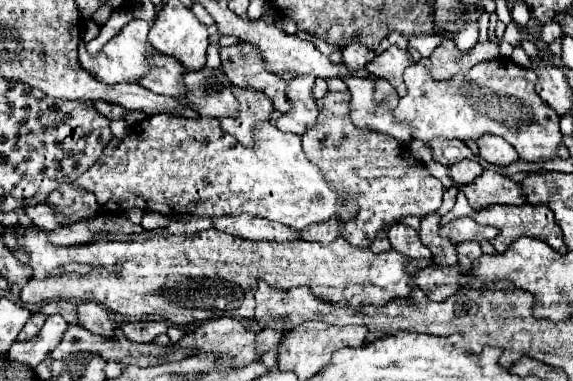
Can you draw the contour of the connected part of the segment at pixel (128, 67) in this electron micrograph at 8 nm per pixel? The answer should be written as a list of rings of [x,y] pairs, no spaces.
[[[132,20],[128,22],[112,40],[108,40],[102,50],[96,54],[88,54],[86,50],[80,50],[80,64],[84,70],[94,72],[98,80],[106,84],[120,84],[120,82],[138,82],[140,76],[146,76],[150,68],[150,60],[146,58],[146,50],[150,50],[150,44],[146,40],[150,30],[150,24],[146,20]]]

